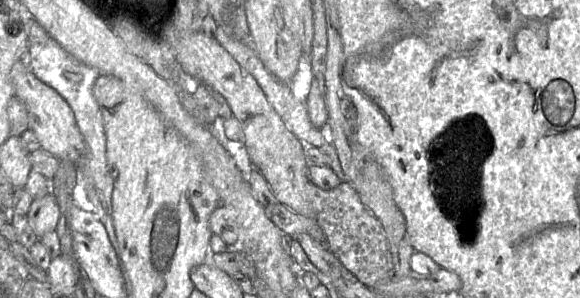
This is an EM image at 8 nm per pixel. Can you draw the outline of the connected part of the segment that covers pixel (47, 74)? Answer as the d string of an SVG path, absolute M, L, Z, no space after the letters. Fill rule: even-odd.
M34 19L24 24L28 38L28 63L35 76L56 90L74 113L76 124L86 144L86 153L77 166L76 187L84 187L91 202L91 212L105 227L108 238L117 252L118 243L111 215L113 178L106 159L106 135L102 113L93 95L93 86L100 72L66 52Z

